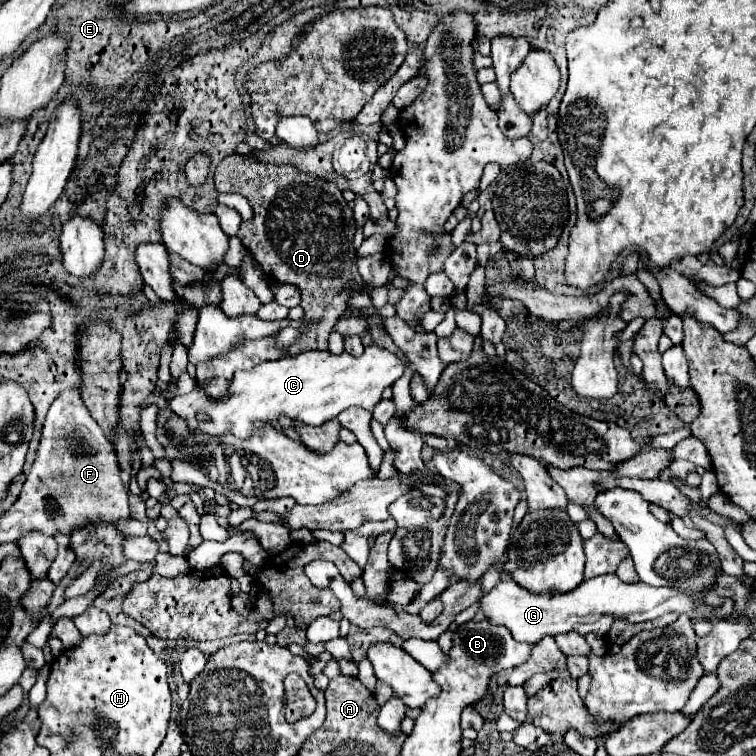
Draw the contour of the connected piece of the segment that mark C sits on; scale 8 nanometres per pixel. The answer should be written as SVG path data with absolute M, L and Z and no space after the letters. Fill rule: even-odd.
M376 344L366 346L362 356L352 356L346 350L342 354L332 354L328 350L302 350L296 356L286 356L282 360L268 360L250 370L238 370L234 374L230 394L222 400L212 402L202 388L186 396L174 396L168 400L168 408L178 416L188 420L190 430L202 430L210 436L220 438L230 432L238 438L250 438L256 434L254 422L270 424L280 414L288 418L302 420L312 426L320 426L326 420L336 418L348 406L360 406L368 412L382 400L384 388L392 386L404 372L404 362L396 354L378 348ZM196 412L206 412L212 420L198 422Z

